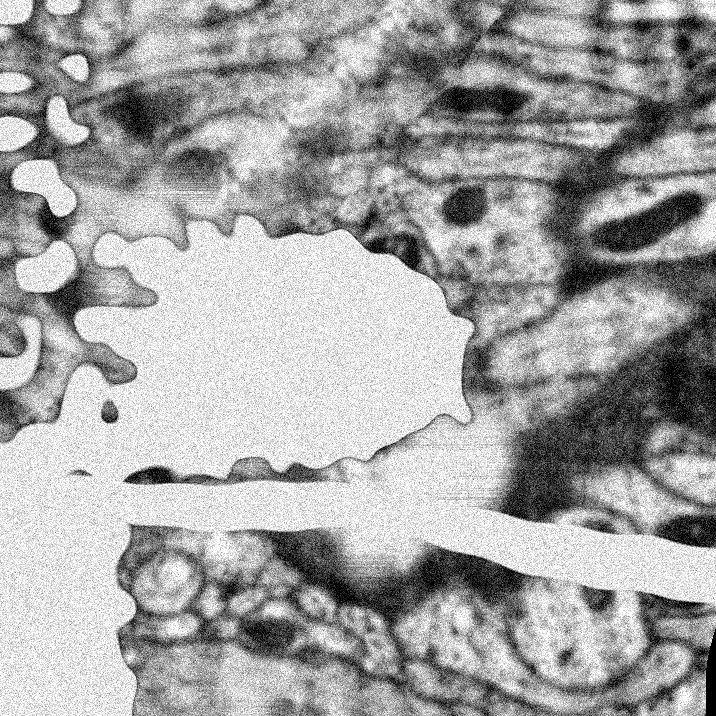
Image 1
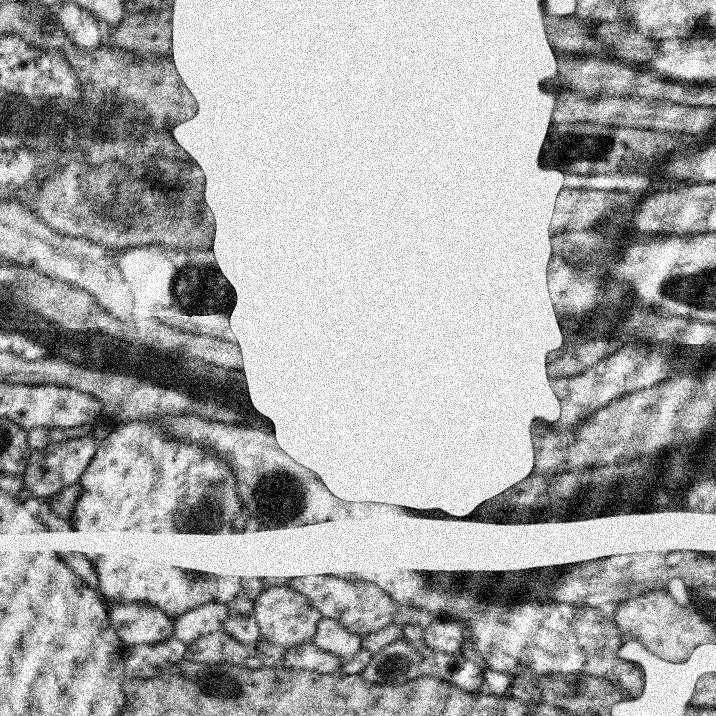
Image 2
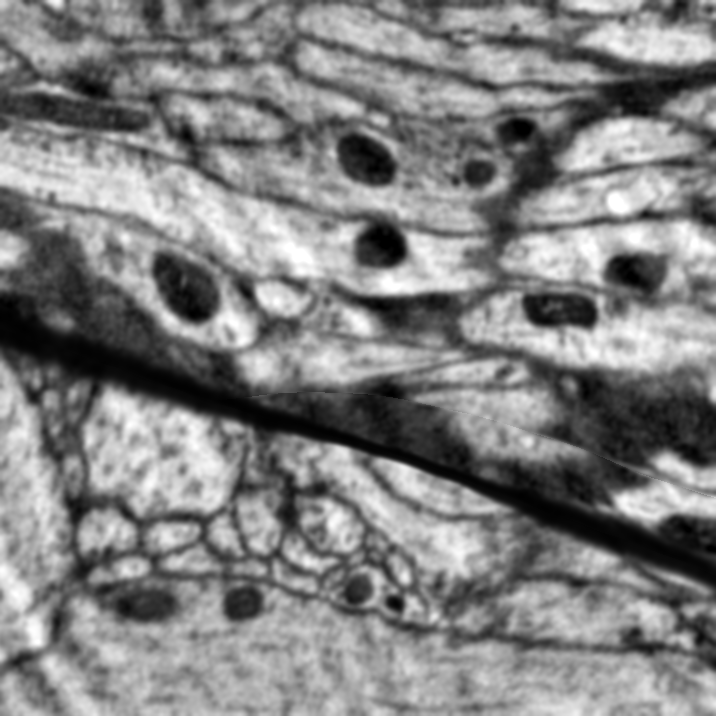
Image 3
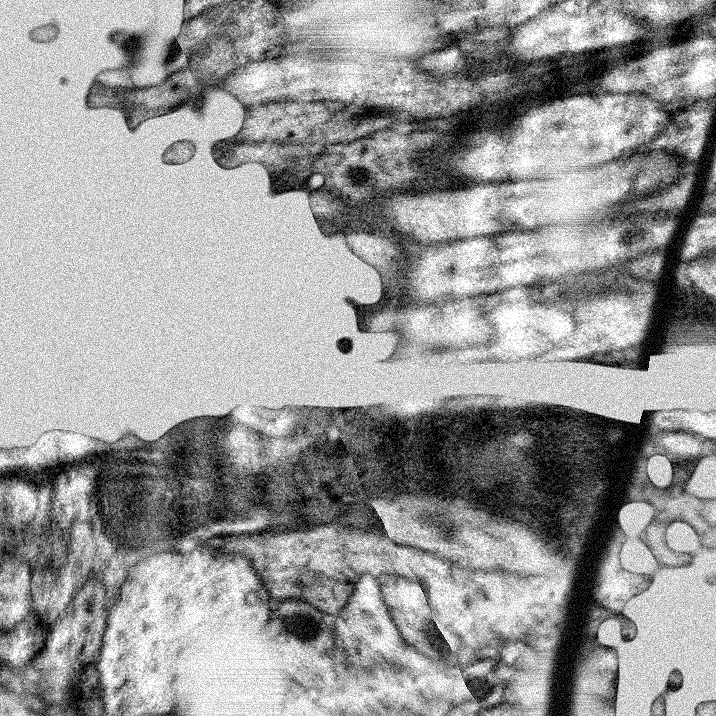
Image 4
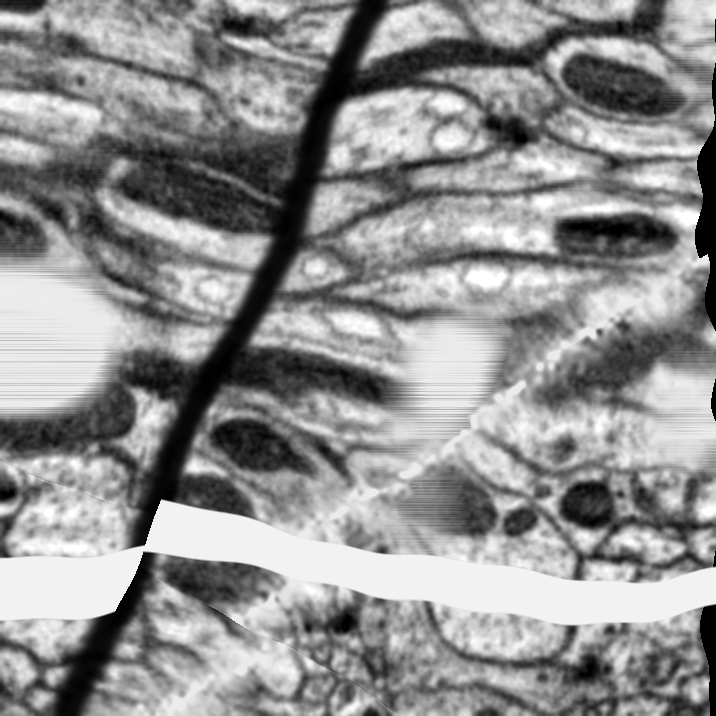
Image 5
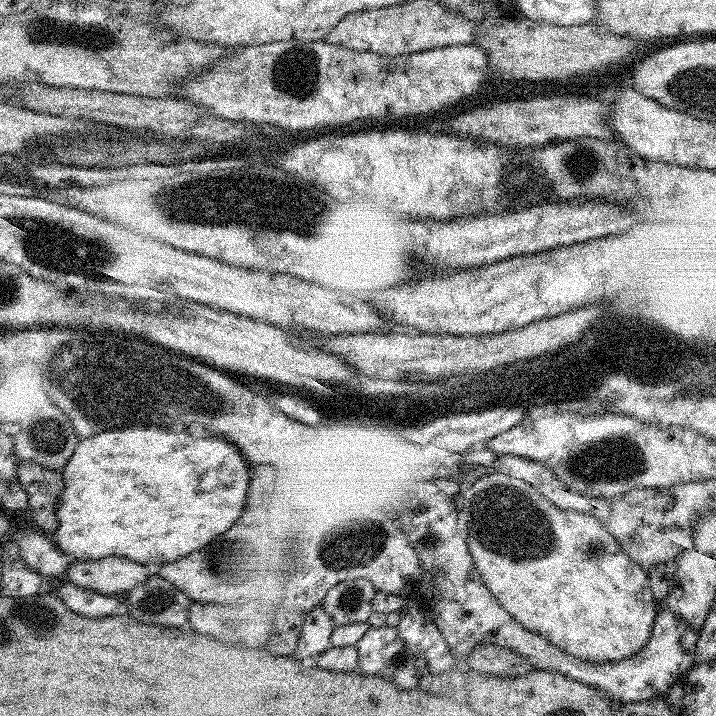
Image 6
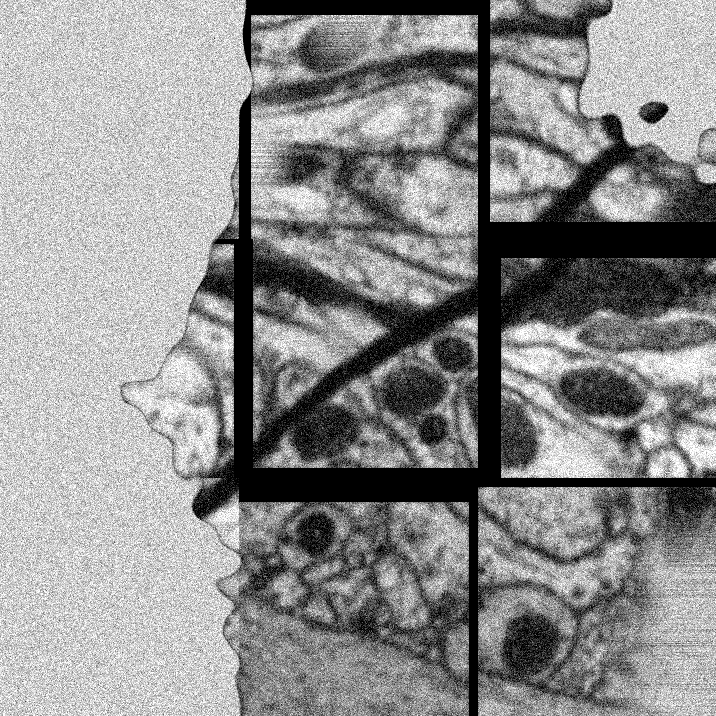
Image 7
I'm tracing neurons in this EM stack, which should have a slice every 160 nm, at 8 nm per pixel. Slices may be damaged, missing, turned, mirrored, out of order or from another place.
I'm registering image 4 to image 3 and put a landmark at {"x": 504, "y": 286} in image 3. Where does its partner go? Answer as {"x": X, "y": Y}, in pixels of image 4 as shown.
{"x": 509, "y": 289}

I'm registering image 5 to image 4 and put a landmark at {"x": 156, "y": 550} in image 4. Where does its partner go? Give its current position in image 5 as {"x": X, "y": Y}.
{"x": 22, "y": 458}

